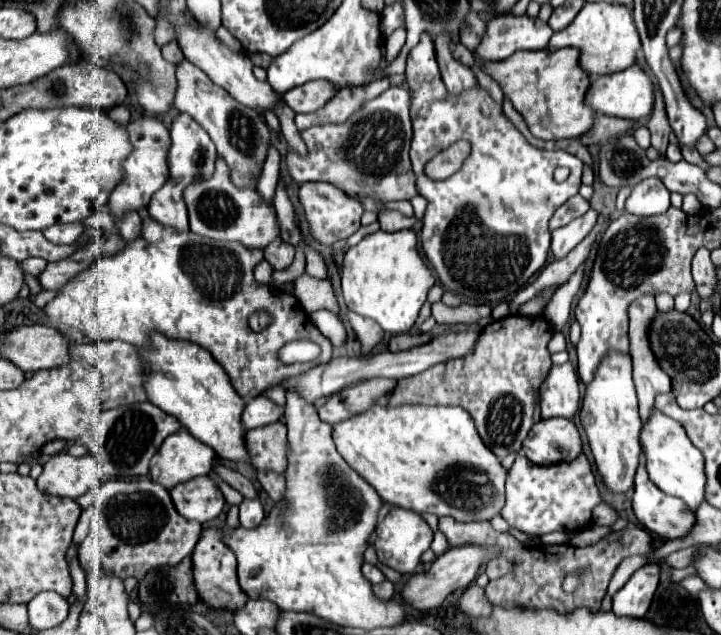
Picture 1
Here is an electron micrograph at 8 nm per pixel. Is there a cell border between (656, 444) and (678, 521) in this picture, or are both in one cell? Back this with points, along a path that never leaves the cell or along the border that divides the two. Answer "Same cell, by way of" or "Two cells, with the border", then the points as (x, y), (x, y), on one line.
Two cells, with the border (643, 451), (646, 455), (646, 468), (649, 479), (663, 493), (683, 500), (685, 511), (692, 512), (695, 515)

